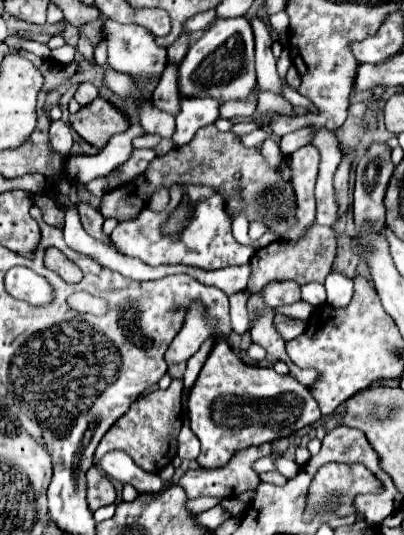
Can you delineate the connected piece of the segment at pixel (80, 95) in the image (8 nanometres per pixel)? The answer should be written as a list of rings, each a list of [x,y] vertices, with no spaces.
[[[82,83],[78,89],[76,89],[76,101],[80,103],[80,105],[88,105],[94,97],[98,97],[98,89],[96,89],[96,85],[94,83]]]

